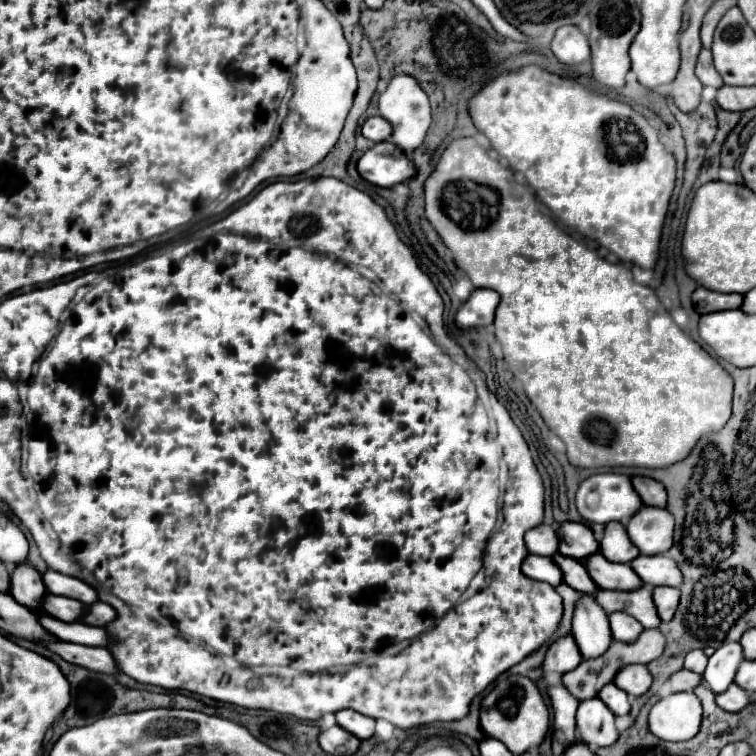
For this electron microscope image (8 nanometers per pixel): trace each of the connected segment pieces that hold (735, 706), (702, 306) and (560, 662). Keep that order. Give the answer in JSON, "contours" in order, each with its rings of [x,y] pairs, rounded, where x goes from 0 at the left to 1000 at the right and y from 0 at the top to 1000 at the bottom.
{"contours":[[[[966,906],[966,911],[960,917],[947,919],[947,930],[958,940],[981,940],[992,930],[992,919],[984,911],[979,911],[976,906]]],[[[923,380],[915,388],[915,401],[926,417],[934,417],[934,414],[947,414],[960,409],[976,409],[981,403],[981,390],[958,390],[958,388]]],[[[746,840],[725,856],[725,864],[720,872],[720,888],[735,888],[743,893],[754,885],[762,885],[767,874],[770,874],[770,866],[759,843]]]]}

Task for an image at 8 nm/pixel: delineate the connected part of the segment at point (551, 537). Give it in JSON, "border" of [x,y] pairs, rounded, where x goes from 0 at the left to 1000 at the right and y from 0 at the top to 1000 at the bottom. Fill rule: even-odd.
{"border":[[[709,694],[693,708],[696,724],[706,734],[730,737],[738,729],[738,702],[730,694]]]}

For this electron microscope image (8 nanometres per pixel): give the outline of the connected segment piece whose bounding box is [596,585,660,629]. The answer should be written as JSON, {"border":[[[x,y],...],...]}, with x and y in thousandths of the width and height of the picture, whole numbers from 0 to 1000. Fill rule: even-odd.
{"border":[[[849,774],[839,782],[788,779],[788,795],[802,806],[802,811],[828,808],[841,816],[854,832],[862,832],[873,827],[873,816],[862,798],[862,779],[862,774]]]}

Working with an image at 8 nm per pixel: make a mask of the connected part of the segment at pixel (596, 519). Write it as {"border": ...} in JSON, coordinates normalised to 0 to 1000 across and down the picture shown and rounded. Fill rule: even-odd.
{"border":[[[791,626],[772,634],[762,649],[762,673],[778,692],[807,692],[825,684],[836,684],[849,671],[844,652],[839,649],[833,634],[823,626]]]}

